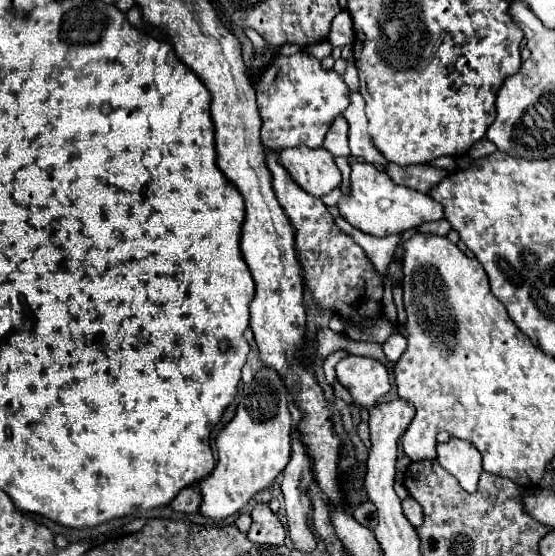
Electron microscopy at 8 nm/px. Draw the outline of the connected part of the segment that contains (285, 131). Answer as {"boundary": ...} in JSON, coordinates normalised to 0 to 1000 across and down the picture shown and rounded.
{"boundary":[[[553,95],[495,103],[459,146],[467,203],[474,214],[470,254],[485,272],[514,264],[578,264],[596,218],[629,189],[629,160],[604,128],[582,128],[578,113]]]}

